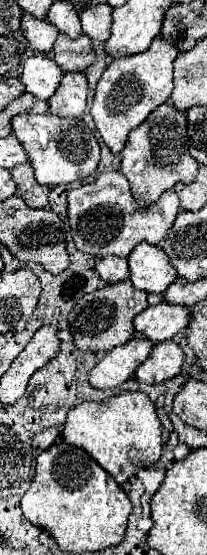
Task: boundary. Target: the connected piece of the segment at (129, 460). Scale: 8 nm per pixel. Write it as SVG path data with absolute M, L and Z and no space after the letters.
M121 393L103 403L87 401L73 407L63 425L63 439L87 451L119 485L139 469L159 461L163 451L161 421L155 413L155 405L145 393Z

